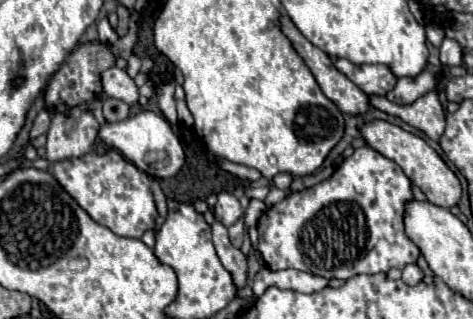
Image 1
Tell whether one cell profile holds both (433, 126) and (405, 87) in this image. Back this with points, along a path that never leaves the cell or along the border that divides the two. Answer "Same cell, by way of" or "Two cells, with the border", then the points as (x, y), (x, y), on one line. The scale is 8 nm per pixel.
Two cells, with the border (386, 96), (394, 104), (402, 105), (404, 103), (407, 105), (407, 103), (416, 102), (418, 98), (427, 94), (436, 86)

